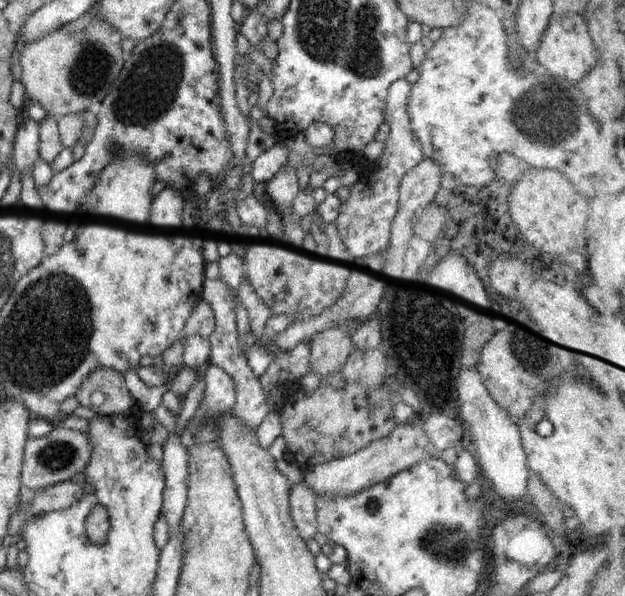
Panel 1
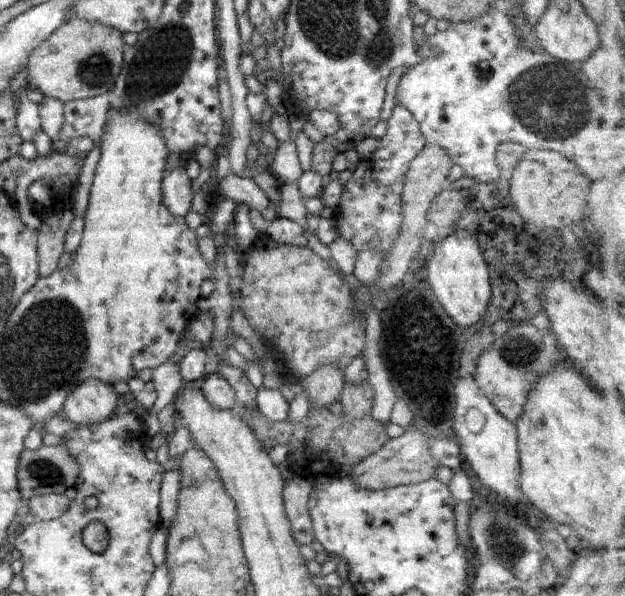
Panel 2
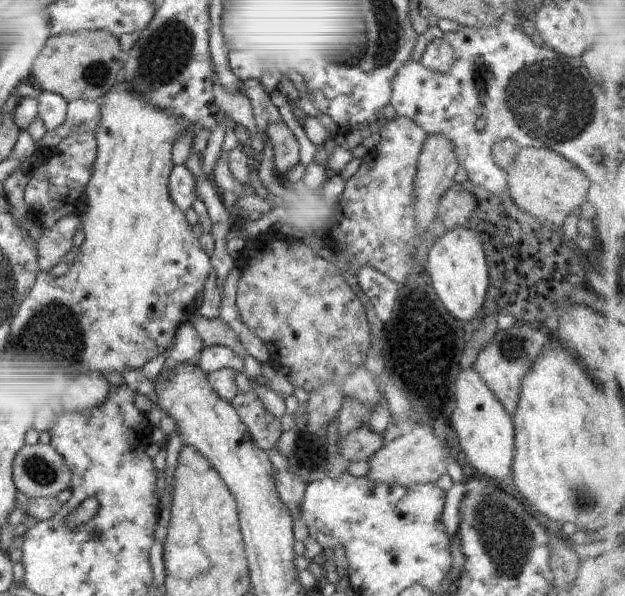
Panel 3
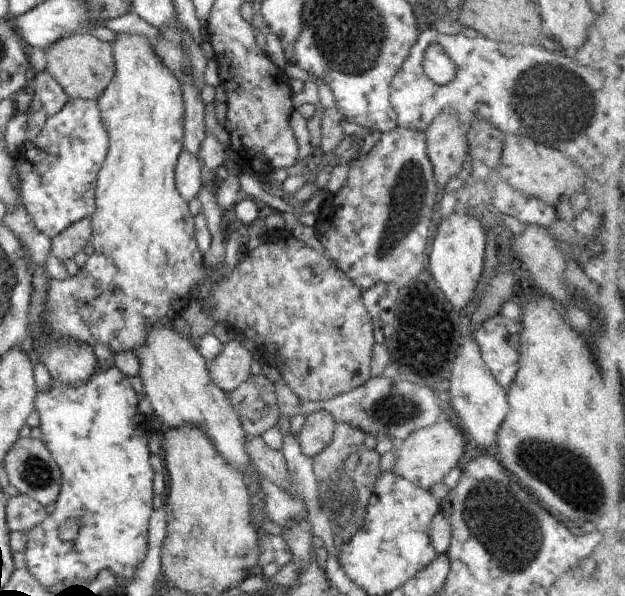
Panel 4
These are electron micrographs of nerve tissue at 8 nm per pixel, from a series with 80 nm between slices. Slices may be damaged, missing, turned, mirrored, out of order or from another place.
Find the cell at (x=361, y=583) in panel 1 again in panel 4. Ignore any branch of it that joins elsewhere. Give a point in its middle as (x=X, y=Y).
(x=394, y=543)

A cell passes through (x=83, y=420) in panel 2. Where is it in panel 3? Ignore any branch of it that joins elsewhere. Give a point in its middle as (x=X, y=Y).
(x=87, y=390)

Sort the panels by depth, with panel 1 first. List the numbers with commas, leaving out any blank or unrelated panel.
1, 2, 3, 4

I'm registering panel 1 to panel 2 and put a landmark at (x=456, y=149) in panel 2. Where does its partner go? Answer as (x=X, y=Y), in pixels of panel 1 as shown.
(x=453, y=160)

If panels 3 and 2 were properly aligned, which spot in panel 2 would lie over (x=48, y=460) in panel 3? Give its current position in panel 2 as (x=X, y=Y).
(x=48, y=460)

